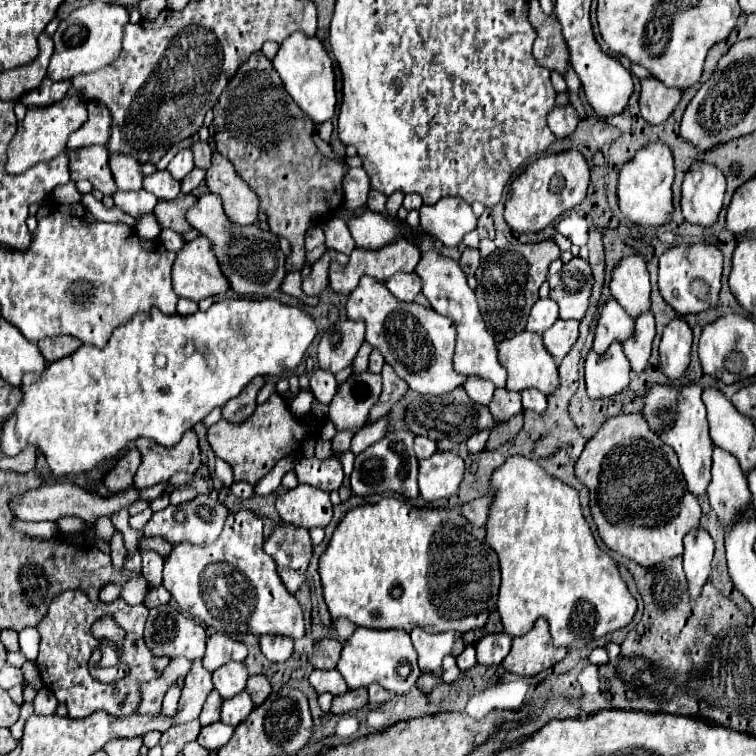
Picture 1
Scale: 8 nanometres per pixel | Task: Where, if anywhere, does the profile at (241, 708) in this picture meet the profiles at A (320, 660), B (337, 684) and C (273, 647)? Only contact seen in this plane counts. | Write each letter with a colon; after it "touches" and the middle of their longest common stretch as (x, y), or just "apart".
A: apart
B: apart
C: apart

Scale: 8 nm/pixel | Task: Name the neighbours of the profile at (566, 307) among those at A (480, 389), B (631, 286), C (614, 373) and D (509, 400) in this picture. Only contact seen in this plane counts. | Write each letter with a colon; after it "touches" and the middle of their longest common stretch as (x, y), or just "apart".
A: apart
B: apart
C: apart
D: apart

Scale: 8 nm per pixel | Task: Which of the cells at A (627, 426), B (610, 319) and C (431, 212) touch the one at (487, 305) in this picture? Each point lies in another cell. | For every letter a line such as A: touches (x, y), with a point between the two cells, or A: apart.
A: apart
B: apart
C: apart

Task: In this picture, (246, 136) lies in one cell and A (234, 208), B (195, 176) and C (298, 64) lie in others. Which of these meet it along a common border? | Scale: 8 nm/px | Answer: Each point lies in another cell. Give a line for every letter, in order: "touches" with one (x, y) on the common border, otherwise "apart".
A: touches (240, 176)
B: apart
C: touches (290, 97)

